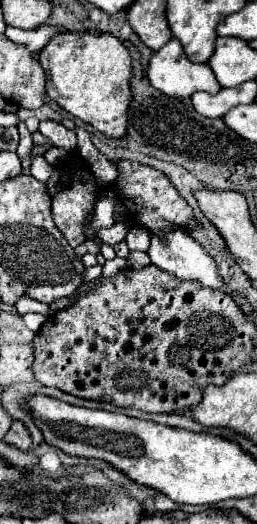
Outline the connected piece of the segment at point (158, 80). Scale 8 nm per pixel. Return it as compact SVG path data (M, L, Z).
M176 38L152 54L146 76L156 90L174 98L186 98L198 90L208 94L220 90L210 66L190 62Z

